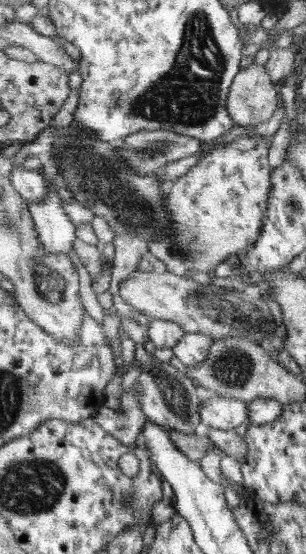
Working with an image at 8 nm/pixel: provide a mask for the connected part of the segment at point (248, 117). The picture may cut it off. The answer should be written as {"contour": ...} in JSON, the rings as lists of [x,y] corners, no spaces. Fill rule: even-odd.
{"contour":[[[252,63],[236,76],[227,104],[232,120],[244,127],[270,120],[282,102],[266,66]]]}

